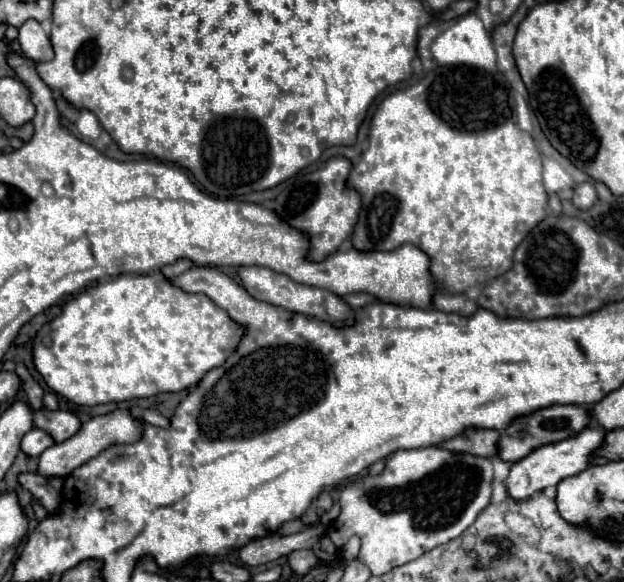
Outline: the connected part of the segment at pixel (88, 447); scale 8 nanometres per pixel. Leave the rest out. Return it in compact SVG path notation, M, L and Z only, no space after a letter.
M116 409L108 415L98 415L92 417L82 425L82 429L70 437L64 443L56 443L50 449L46 449L40 459L38 459L38 473L42 477L66 477L70 475L76 467L84 465L92 457L96 457L100 451L104 451L112 443L132 443L140 439L140 421L134 419L126 409Z

